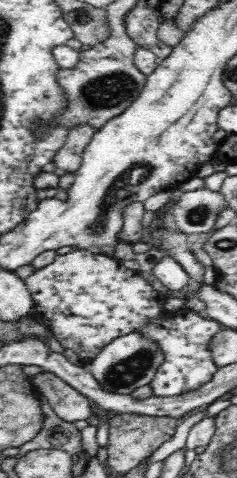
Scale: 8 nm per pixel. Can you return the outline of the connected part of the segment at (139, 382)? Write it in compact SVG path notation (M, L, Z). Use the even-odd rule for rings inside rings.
M135 331L111 340L95 358L86 361L83 367L96 378L103 390L115 394L132 394L136 388L150 384L163 359L160 346L154 340L144 338L144 334Z

